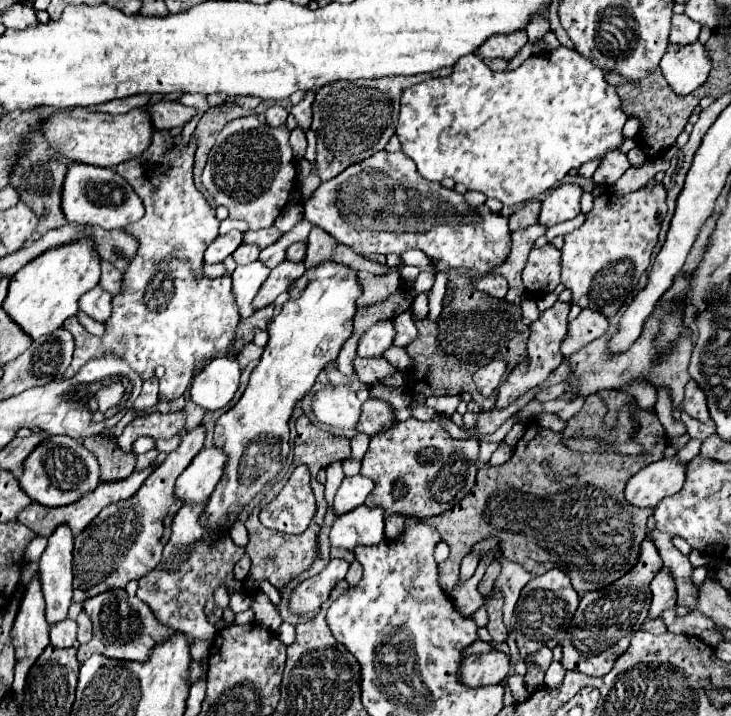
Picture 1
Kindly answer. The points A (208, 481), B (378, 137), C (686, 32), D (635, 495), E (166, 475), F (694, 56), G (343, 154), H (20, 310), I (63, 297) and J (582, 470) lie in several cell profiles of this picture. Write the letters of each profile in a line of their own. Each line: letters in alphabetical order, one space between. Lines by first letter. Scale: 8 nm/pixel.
A
B G
C
D
E
F
H I
J

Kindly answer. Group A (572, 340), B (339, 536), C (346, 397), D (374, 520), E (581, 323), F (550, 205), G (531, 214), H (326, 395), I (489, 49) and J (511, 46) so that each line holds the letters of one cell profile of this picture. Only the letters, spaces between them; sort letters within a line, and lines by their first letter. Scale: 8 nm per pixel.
A E
B D
C H
F
G
I J

